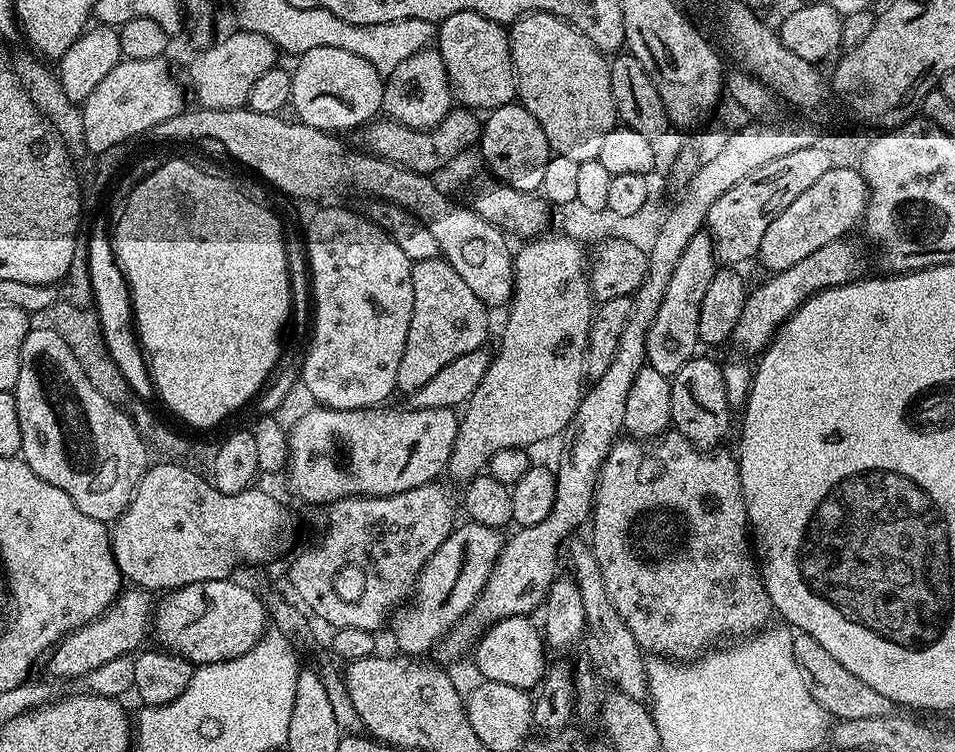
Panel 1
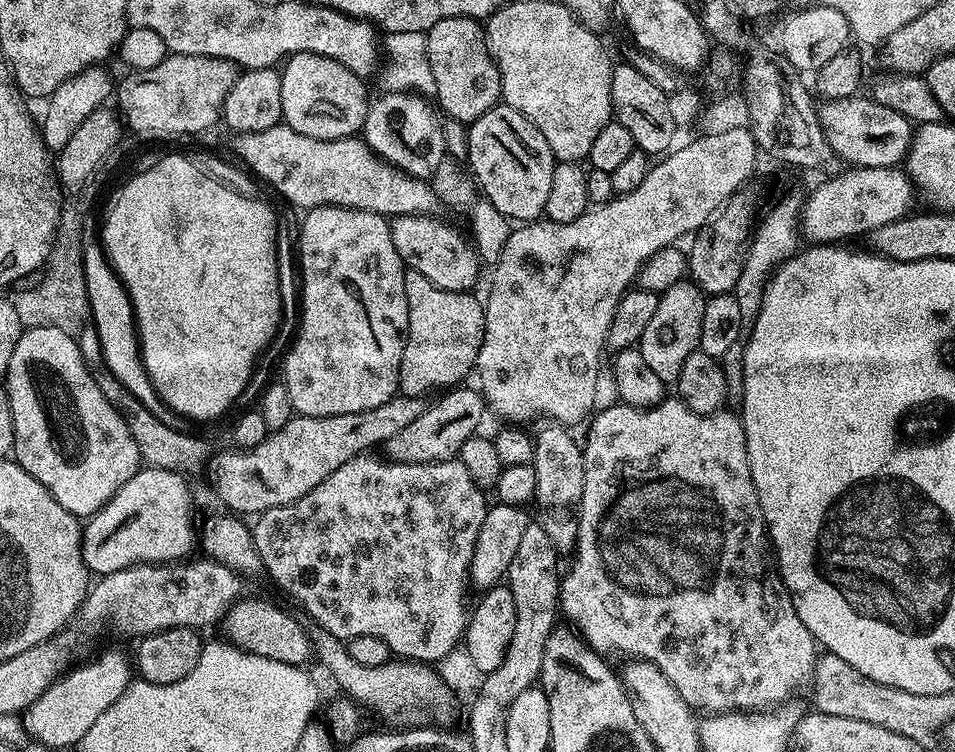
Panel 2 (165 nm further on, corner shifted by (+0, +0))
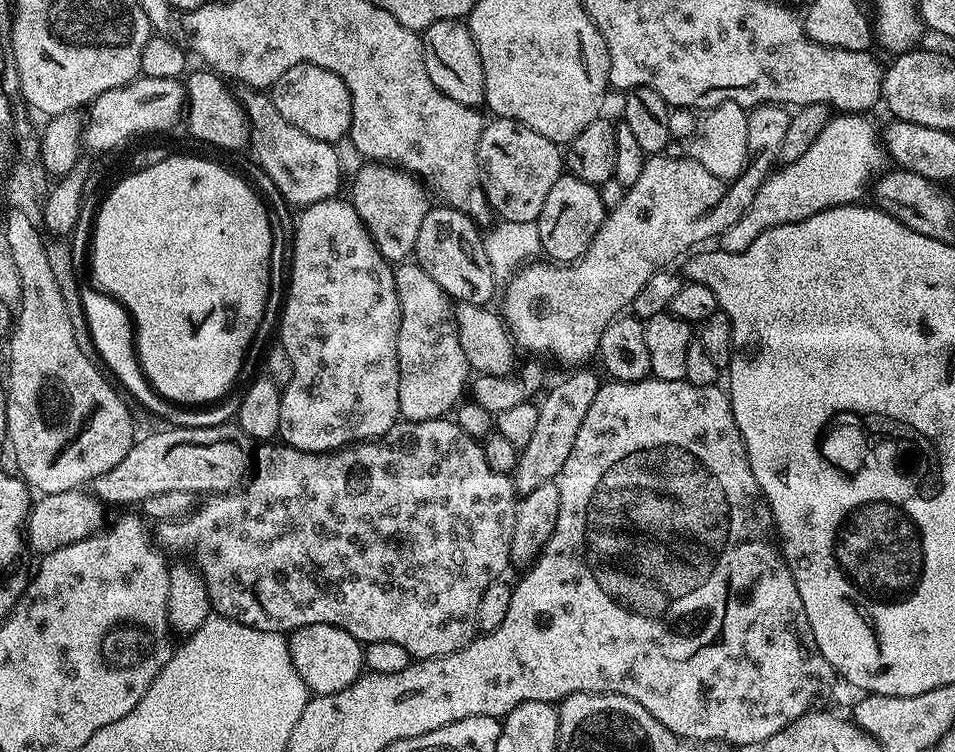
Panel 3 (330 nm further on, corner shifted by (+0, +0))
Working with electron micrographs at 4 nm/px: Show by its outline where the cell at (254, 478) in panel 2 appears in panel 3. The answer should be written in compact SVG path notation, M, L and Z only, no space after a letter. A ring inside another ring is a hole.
M235 423L219 424L209 428L173 428L163 429L165 432L152 432L133 443L132 449L114 466L114 470L106 470L97 480L92 481L90 488L97 500L105 505L136 504L160 494L171 491L188 491L195 494L225 494L237 487L236 476L251 469L254 464L254 442Z

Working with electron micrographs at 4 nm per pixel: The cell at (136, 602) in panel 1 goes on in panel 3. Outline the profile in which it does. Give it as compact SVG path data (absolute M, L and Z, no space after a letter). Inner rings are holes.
M441 418L438 420L427 420L426 422L418 422L417 420L401 419L390 430L386 430L386 434L377 436L375 440L366 440L357 442L347 448L338 448L334 452L299 452L297 448L289 448L287 446L279 446L273 452L267 452L267 447L259 447L254 454L254 473L256 477L248 487L239 490L233 490L225 494L216 494L196 508L194 514L179 523L157 523L155 525L156 536L154 532L154 540L157 545L165 553L181 552L184 556L193 556L196 559L195 567L198 569L199 576L204 580L204 586L208 591L208 597L212 603L213 609L219 615L224 616L227 620L238 622L242 626L250 626L254 630L266 630L267 632L278 632L287 634L301 628L307 624L329 624L330 626L338 626L342 630L349 632L354 639L369 644L370 642L398 642L398 646L402 646L408 651L409 657L418 660L433 660L439 656L449 656L458 650L462 650L472 641L477 635L476 619L478 618L478 601L482 599L482 594L486 594L486 586L490 586L495 580L501 579L505 575L504 571L509 571L510 568L510 538L514 538L514 518L516 517L516 505L518 503L518 493L512 476L503 476L494 470L490 470L490 466L486 466L486 454L483 447L477 441L472 440L464 433L459 426L456 425L455 419Z

